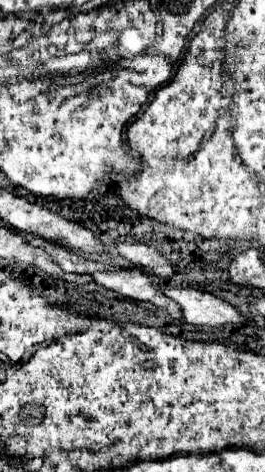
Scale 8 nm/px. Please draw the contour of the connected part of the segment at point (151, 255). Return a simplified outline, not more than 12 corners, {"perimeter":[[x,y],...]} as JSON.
{"perimeter":[[118,243],[118,253],[154,275],[172,277],[174,263],[154,247]]}

